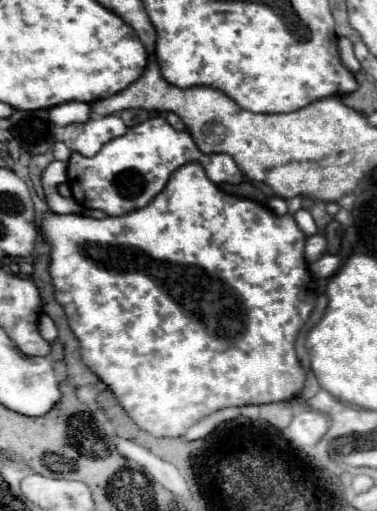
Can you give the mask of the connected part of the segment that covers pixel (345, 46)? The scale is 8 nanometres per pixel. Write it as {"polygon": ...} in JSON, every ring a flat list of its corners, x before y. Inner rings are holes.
{"polygon":[[346,37,340,39,340,43,338,43,338,51,340,51,340,59,342,59,342,63,344,63,352,73,358,73,358,71,360,71,360,63,358,63,358,59,354,57,352,43,350,43]]}

